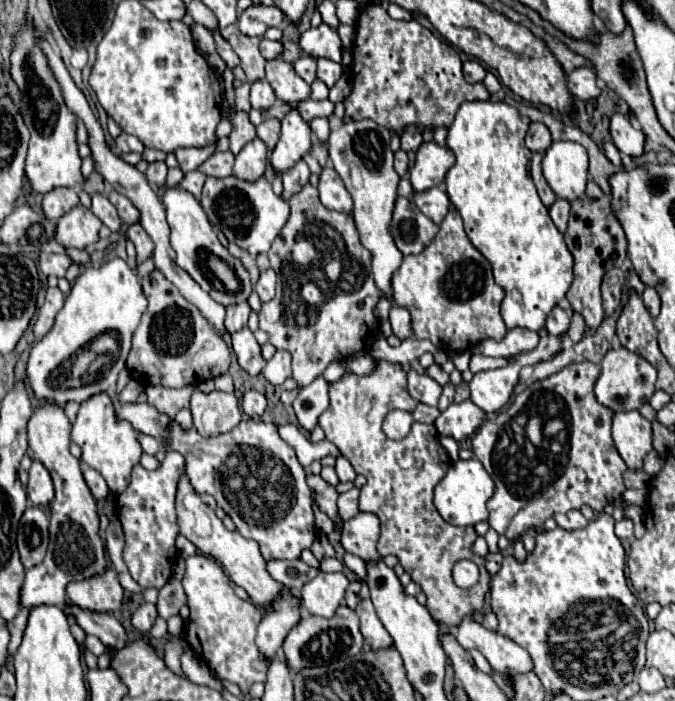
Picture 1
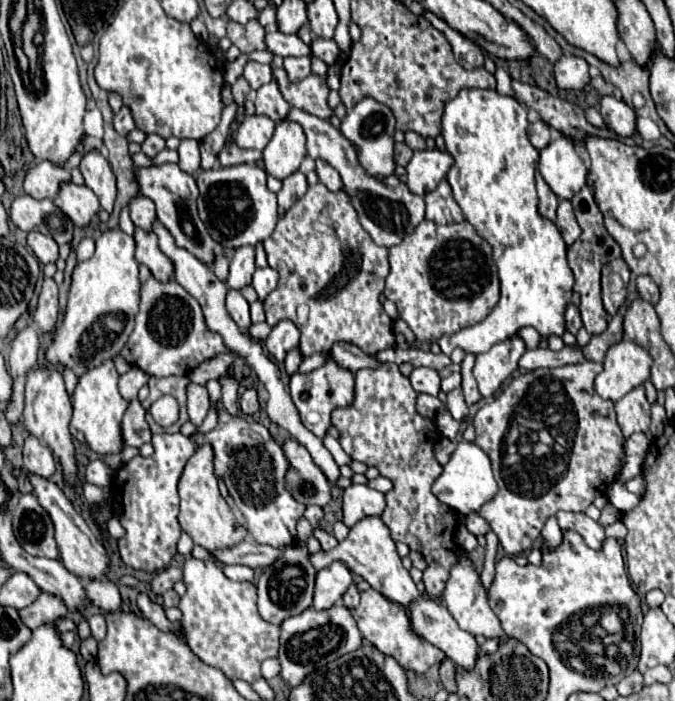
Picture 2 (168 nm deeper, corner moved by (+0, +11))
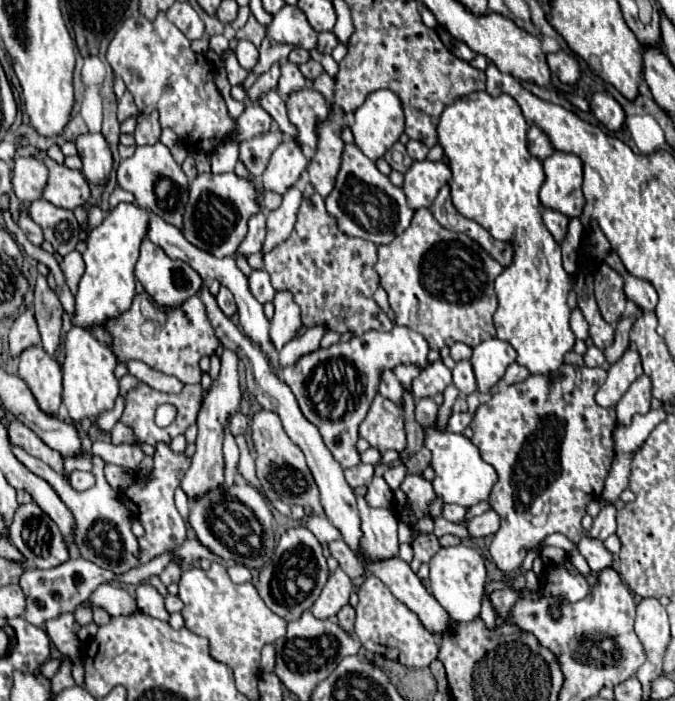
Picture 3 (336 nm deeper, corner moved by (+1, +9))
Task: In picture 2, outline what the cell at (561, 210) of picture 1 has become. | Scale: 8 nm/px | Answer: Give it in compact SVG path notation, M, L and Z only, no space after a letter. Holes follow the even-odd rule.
M559 201L559 209L557 209L557 229L561 231L567 247L571 247L577 237L581 235L581 227L573 215L573 207L569 201Z

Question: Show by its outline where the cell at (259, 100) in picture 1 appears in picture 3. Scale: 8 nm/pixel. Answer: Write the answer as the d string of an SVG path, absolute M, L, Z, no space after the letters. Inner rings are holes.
M240 41L238 49L236 49L236 57L238 57L238 63L246 71L252 71L254 65L258 63L258 49L250 41Z

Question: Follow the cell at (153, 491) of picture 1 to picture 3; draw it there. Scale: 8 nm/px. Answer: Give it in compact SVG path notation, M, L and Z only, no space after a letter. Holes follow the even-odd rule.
M158 443L156 453L154 453L154 469L152 469L150 477L134 479L126 487L126 499L130 501L130 511L144 527L144 535L138 539L138 543L140 543L138 561L140 563L148 563L150 559L158 557L160 553L172 549L174 545L178 545L186 539L184 519L180 517L178 509L174 507L174 491L178 489L182 475L188 471L190 463L192 463L192 459L184 451L176 453L170 449L168 443Z

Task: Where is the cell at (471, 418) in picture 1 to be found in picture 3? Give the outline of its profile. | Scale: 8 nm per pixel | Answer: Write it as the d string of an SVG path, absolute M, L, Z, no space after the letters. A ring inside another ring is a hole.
M458 361L456 367L452 369L452 377L454 377L454 385L458 387L460 393L470 395L476 391L476 377L474 377L470 361Z

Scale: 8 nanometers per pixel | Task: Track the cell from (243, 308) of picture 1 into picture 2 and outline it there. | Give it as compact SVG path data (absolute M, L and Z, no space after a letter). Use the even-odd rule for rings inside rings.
M253 245L239 247L229 263L227 287L241 291L241 287L251 283L253 271L255 271L255 247Z

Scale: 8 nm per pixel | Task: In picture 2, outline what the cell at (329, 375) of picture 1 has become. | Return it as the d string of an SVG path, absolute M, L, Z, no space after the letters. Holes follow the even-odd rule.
M337 341L337 343L331 347L331 353L329 353L329 355L331 355L333 361L337 361L339 365L343 365L345 369L351 369L353 373L359 371L359 369L365 369L365 367L377 369L377 367L381 365L375 357L363 353L357 345L351 345L351 343L347 343L347 341Z

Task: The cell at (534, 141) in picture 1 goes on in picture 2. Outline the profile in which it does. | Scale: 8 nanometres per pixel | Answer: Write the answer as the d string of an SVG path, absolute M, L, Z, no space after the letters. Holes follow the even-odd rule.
M541 119L531 123L529 125L529 141L537 151L545 149L549 145L549 141L551 141L551 127Z

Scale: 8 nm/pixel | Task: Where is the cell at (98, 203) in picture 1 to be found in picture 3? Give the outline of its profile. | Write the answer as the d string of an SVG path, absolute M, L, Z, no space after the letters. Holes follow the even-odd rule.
M86 133L76 139L78 155L82 159L82 175L92 185L106 185L112 171L112 153L100 133Z

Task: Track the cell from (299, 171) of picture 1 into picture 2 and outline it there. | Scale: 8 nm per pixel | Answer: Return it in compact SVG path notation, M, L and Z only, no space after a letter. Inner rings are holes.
M293 173L291 177L287 177L287 179L283 179L283 189L281 189L281 193L277 195L277 213L279 213L279 217L283 217L285 213L287 213L287 209L291 209L293 207L293 203L299 199L299 197L303 197L303 193L307 191L307 179L305 179L305 175L303 173Z

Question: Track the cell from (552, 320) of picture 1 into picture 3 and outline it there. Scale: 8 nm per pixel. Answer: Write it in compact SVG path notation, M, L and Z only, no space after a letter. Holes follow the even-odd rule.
M578 307L572 311L570 327L572 327L572 331L574 331L574 335L578 339L586 339L588 337L588 323L586 323L586 319L584 319L584 315L582 315L582 311Z

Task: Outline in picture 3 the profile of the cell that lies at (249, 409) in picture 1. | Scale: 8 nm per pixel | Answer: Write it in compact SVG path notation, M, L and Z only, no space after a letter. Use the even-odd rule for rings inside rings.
M236 413L236 415L232 417L232 421L230 421L230 429L232 429L234 435L246 433L246 431L248 431L248 425L250 425L250 417L244 415L244 413Z

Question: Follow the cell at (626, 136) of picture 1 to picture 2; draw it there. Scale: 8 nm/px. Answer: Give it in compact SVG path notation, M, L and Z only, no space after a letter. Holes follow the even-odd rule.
M607 95L601 99L599 107L601 107L599 113L601 113L605 125L609 129L613 129L619 137L631 137L635 133L635 119L637 117L635 117L635 111L627 103Z

